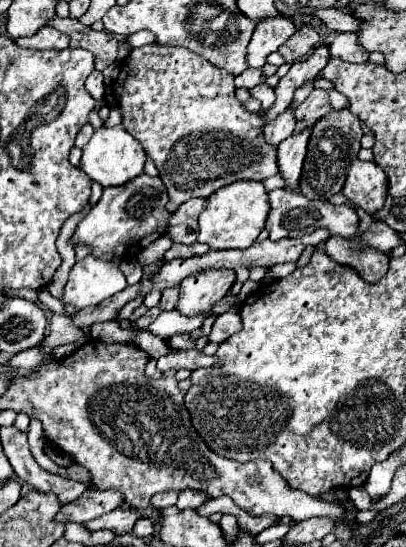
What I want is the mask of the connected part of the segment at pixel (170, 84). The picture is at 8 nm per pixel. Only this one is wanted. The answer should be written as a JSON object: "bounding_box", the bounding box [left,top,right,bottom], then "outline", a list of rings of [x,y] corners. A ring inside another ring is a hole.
{"bounding_box":[114,44,278,212],"outline":[[[160,44],[134,48],[126,58],[126,68],[124,64],[120,66],[114,88],[122,112],[122,126],[140,140],[156,168],[162,170],[160,178],[168,188],[170,212],[176,212],[176,208],[190,198],[208,198],[218,188],[236,180],[264,180],[278,172],[276,150],[264,144],[260,114],[250,114],[236,100],[234,76],[202,60],[202,56],[186,48],[168,48]]]}

